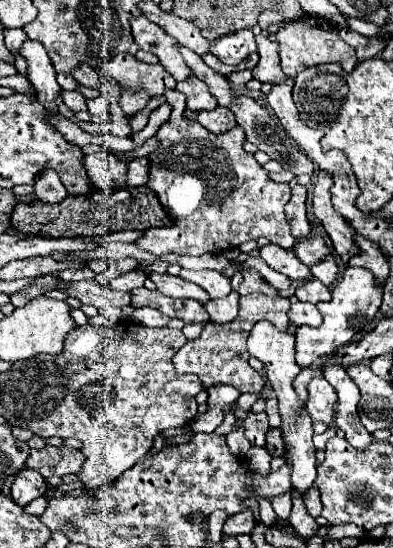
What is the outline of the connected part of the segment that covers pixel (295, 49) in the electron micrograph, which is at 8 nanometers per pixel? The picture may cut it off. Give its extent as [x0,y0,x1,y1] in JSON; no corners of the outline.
[275,17,357,77]

